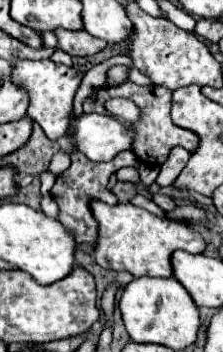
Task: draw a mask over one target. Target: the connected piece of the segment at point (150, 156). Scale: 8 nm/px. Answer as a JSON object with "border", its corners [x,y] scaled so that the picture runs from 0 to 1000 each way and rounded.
{"border":[[[561,230],[552,241],[525,241],[525,247],[453,247],[435,253],[408,276],[381,281],[372,293],[372,315],[408,315],[408,321],[453,321],[453,327],[480,327],[480,310],[471,310],[471,293],[489,276],[561,276],[561,281],[587,281],[623,310],[632,310],[632,338],[587,355],[596,378],[605,378],[605,395],[587,406],[587,423],[614,435],[623,457],[650,463],[650,469],[722,469],[740,463],[767,418],[785,412],[812,412],[830,418],[839,429],[874,429],[883,412],[892,412],[892,389],[865,378],[865,372],[839,372],[839,366],[812,366],[812,361],[785,361],[767,332],[758,332],[758,304],[767,304],[767,259],[749,259],[740,247],[623,247],[587,230]]]}

